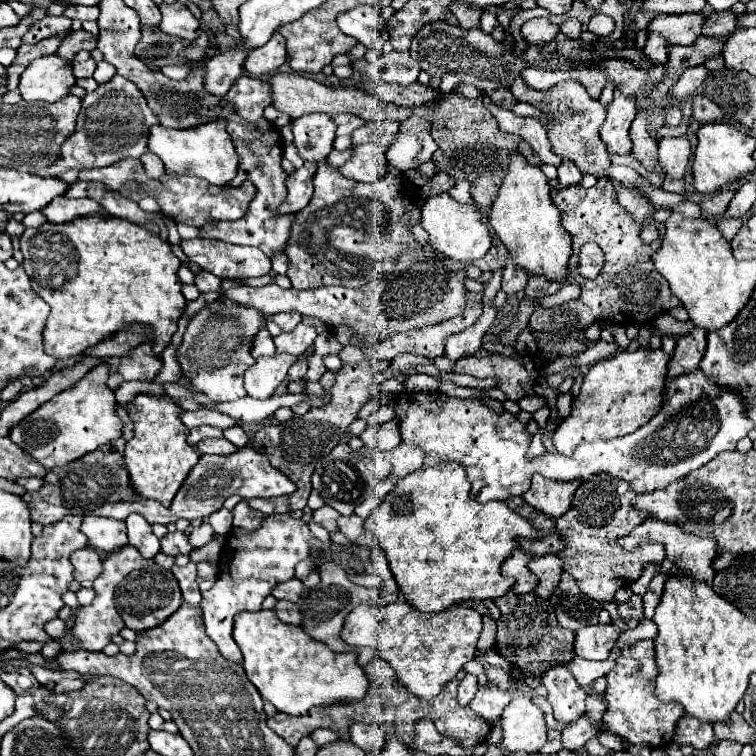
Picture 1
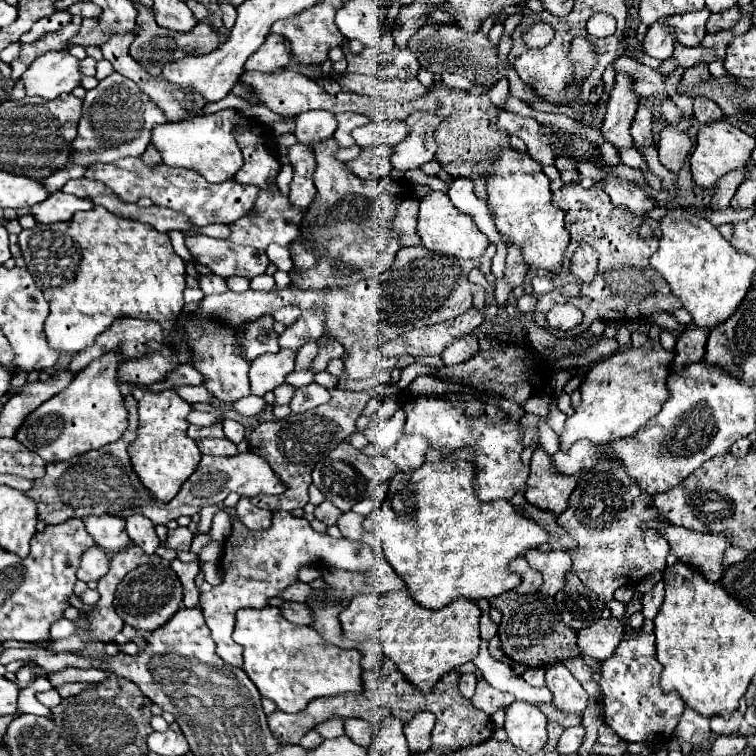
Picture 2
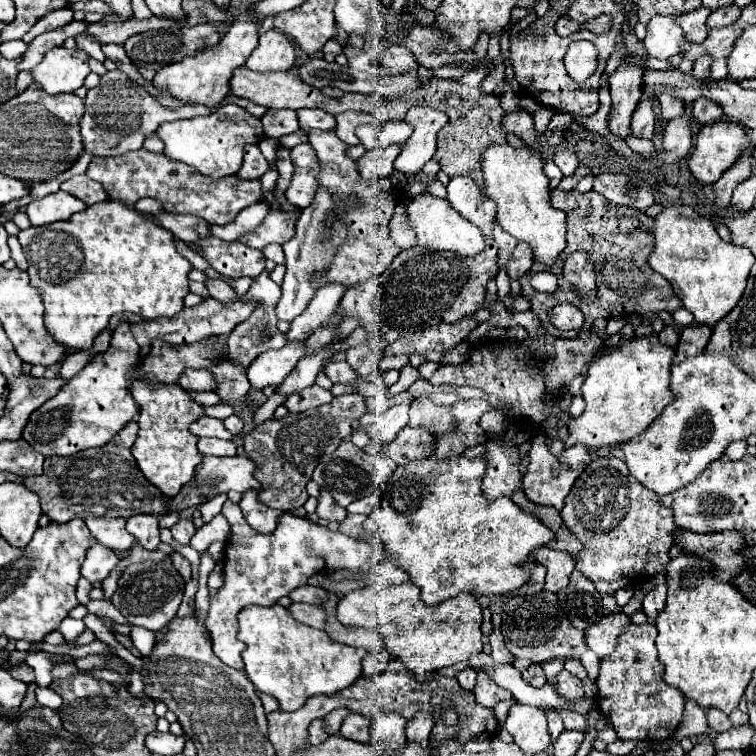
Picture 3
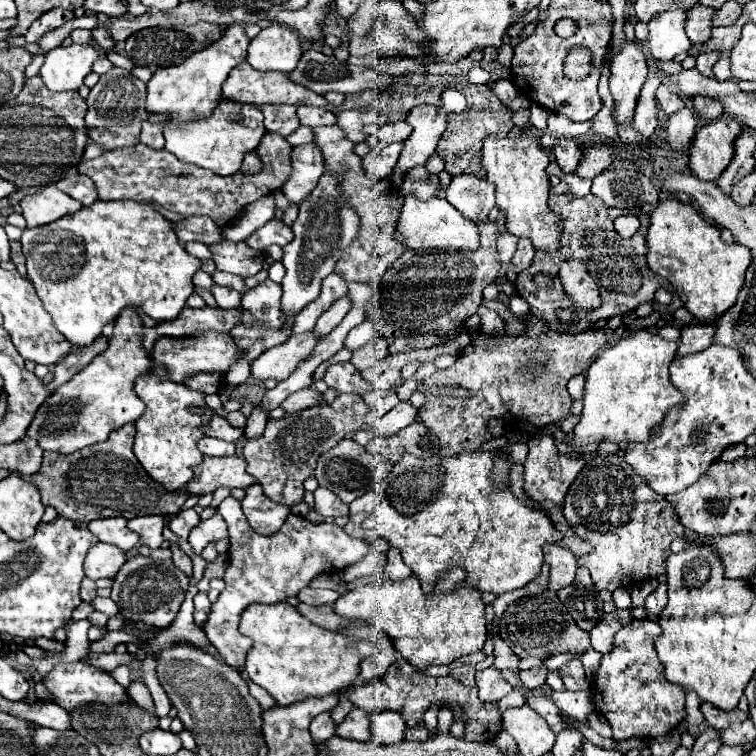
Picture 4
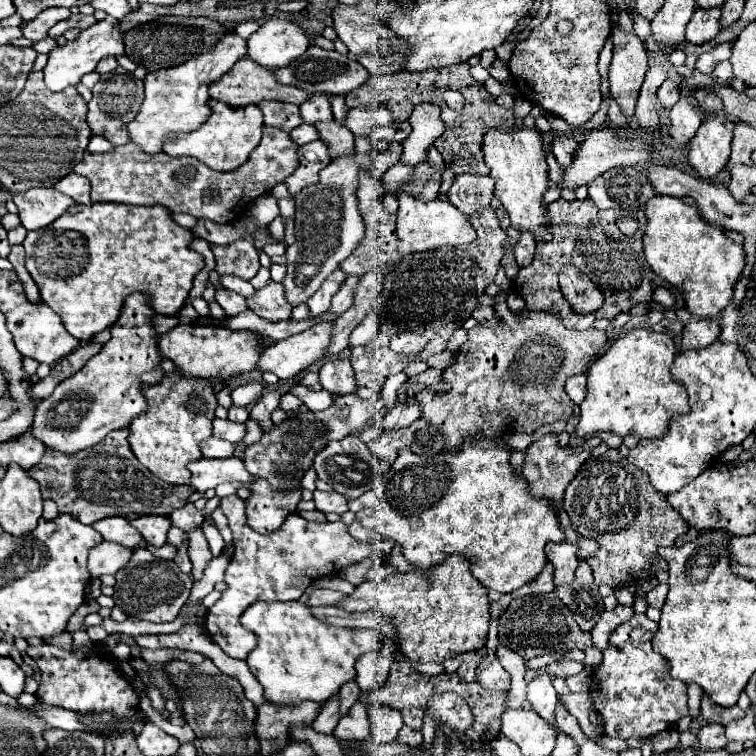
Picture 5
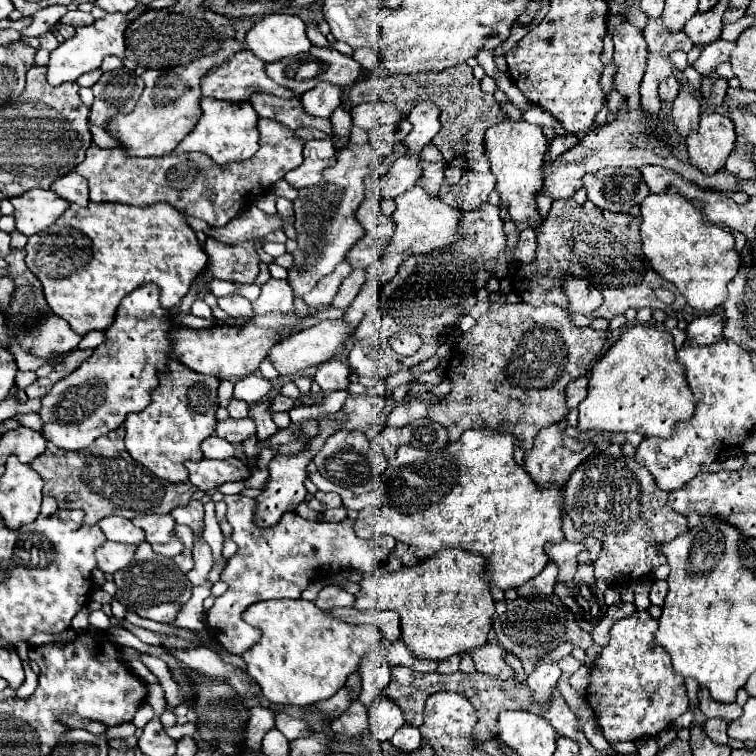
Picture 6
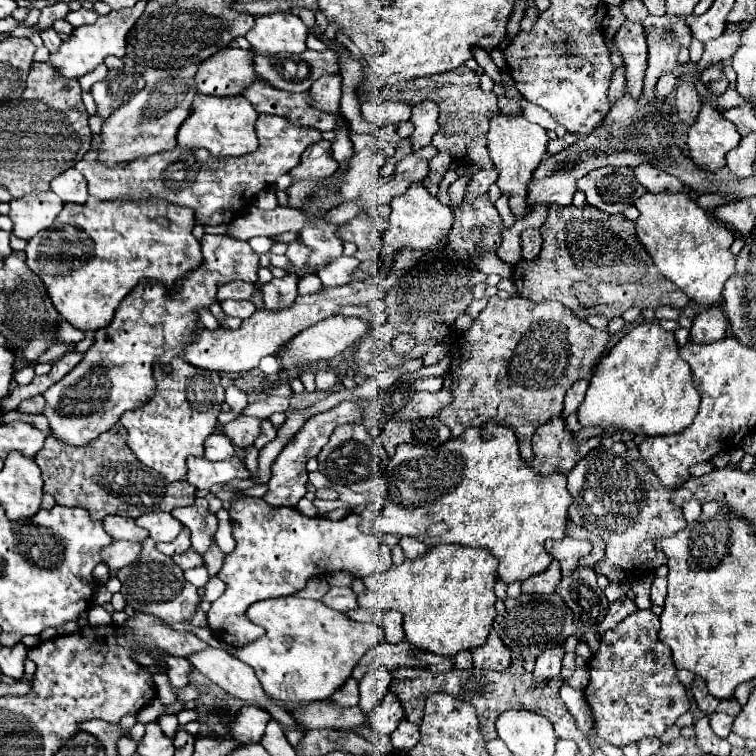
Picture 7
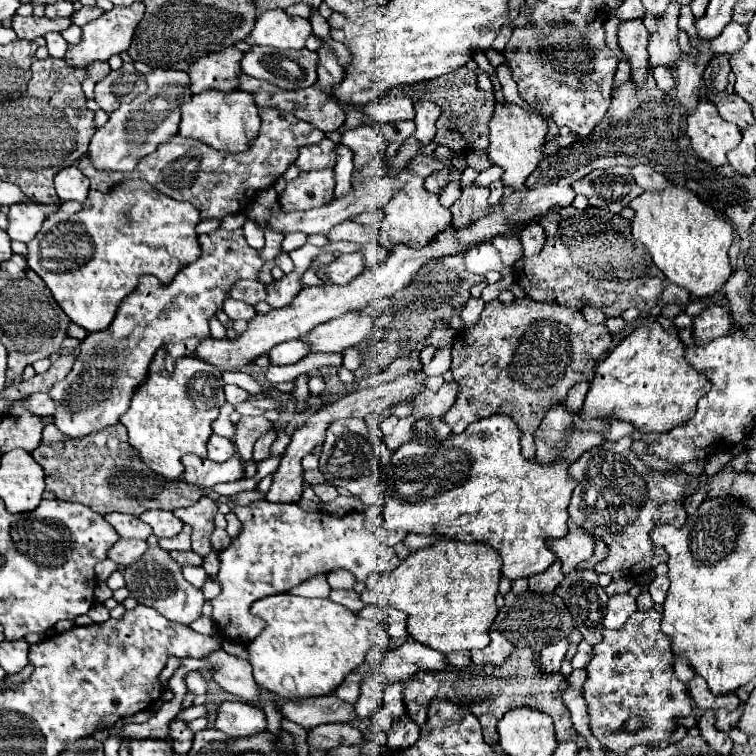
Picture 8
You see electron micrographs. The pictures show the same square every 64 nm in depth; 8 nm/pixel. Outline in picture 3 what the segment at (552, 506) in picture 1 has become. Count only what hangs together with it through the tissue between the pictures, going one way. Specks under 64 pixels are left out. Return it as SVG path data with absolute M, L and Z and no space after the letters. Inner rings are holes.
M538 432L532 436L530 440L530 452L528 452L528 470L522 478L522 488L528 496L528 500L532 500L534 504L548 504L548 506L554 506L558 510L564 508L564 498L568 496L574 480L580 476L580 472L584 470L584 466L578 466L578 468L570 468L566 464L562 464L552 452L550 452L550 444L548 444L548 436L544 432Z

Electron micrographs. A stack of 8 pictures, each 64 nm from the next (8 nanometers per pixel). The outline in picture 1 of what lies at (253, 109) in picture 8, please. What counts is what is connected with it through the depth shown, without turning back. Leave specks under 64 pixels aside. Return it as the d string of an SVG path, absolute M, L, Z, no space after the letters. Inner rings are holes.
M222 118L186 130L176 130L176 128L166 128L162 124L156 124L154 128L150 128L148 150L154 152L164 162L168 172L200 176L214 186L228 184L238 170L238 154L230 140L230 134L226 132L226 120Z

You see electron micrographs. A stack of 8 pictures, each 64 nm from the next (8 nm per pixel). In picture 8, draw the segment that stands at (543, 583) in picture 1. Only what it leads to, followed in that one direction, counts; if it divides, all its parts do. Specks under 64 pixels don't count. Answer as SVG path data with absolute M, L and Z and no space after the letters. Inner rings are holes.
M574 526L564 538L558 540L546 540L548 548L556 552L556 556L562 560L562 572L568 574L578 566L578 562L588 560L594 552L594 536L586 532L582 526Z

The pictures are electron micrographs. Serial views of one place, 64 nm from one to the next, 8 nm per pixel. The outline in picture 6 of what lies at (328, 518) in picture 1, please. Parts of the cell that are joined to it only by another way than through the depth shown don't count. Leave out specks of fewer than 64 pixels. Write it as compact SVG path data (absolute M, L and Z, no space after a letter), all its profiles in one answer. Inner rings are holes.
M316 492L314 498L318 498L320 502L324 502L328 508L342 506L342 500L340 500L340 496L336 492Z

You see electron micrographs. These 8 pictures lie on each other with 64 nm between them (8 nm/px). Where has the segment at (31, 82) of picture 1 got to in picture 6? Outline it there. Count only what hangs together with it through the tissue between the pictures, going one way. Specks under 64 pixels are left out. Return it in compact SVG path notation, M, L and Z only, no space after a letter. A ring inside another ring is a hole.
M106 14L104 18L96 20L90 26L76 28L76 34L72 38L64 40L56 50L50 52L48 82L52 86L58 86L62 82L72 82L80 74L100 68L104 56L116 56L122 60L124 58L124 32L126 32L128 24L130 24L128 14Z

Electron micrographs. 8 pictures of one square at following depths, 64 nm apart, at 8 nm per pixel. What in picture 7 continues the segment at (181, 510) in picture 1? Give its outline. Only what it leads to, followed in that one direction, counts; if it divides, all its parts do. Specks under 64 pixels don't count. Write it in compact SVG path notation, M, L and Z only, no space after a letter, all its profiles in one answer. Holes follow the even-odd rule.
M188 456L186 464L186 482L196 486L198 490L210 490L214 484L224 484L234 478L250 478L248 468L244 466L244 462L240 462L238 456L232 456L224 462L210 462L206 458Z

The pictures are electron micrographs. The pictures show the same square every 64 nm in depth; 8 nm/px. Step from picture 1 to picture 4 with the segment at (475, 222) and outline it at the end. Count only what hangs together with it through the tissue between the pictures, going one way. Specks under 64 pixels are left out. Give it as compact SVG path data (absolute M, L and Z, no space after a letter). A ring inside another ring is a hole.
M406 196L402 210L400 210L400 220L396 226L402 244L406 250L476 250L478 248L478 228L472 220L464 218L448 200L442 200L438 196L430 198L428 202L422 202L414 196Z

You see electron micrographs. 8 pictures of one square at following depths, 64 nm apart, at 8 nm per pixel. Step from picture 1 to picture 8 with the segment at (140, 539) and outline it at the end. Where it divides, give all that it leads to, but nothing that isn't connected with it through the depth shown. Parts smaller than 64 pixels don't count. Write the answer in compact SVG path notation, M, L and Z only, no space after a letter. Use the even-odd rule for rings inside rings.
M154 510L154 512L144 512L140 516L142 522L150 524L154 534L158 538L168 538L168 536L176 536L182 530L182 522L172 514L172 512L162 512L162 510Z

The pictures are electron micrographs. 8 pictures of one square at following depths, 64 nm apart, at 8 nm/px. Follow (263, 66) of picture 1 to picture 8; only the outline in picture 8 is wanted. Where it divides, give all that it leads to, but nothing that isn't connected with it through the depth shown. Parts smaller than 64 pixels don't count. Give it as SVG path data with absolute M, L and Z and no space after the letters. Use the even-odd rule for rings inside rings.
M266 10L258 16L256 26L252 30L252 38L256 44L274 46L280 50L300 50L306 40L312 36L310 20L300 16L288 16L286 10Z

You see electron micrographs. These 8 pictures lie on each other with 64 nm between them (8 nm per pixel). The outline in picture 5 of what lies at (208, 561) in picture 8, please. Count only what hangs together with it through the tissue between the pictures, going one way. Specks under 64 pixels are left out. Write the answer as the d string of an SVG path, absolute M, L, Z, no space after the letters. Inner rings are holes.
M206 516L202 526L204 526L204 534L206 534L206 540L208 540L208 544L210 544L212 554L214 554L214 556L220 556L222 550L224 550L224 538L222 538L222 534L218 532L218 528L214 526L212 516Z

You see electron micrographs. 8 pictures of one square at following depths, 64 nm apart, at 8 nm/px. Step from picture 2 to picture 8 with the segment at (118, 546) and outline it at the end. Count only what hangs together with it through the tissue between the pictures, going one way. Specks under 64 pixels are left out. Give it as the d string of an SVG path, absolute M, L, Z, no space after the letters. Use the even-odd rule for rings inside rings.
M112 512L104 516L108 524L114 526L114 530L120 534L120 538L140 538L146 540L152 532L148 524L142 524L140 518L130 516L130 514L120 514L120 512Z

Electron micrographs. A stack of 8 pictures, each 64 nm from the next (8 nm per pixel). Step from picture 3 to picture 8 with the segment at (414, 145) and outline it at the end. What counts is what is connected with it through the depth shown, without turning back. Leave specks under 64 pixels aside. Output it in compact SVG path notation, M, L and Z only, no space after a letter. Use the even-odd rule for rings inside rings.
M420 100L420 102L414 104L414 110L416 110L416 118L414 118L416 132L414 132L414 138L420 144L426 146L436 136L436 120L440 116L440 108L434 102Z

